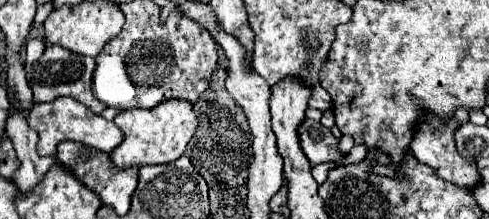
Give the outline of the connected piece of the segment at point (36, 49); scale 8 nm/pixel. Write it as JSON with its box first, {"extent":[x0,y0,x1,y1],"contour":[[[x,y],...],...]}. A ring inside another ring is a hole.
{"extent":[26,38,46,62],"contour":[[[30,38],[28,42],[26,42],[26,62],[36,62],[40,56],[42,56],[42,52],[44,52],[44,46],[46,46],[46,42],[44,40],[38,40],[38,38]]]}

